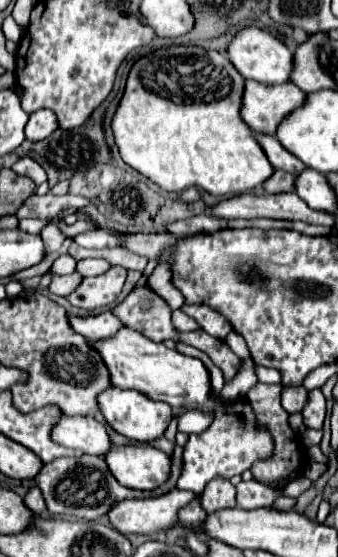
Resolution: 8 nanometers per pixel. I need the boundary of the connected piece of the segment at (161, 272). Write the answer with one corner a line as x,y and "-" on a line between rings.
162,262
156,266
156,270
150,274
148,278
150,288
154,288
154,292
158,292
164,300
168,300
172,310
178,310
184,306
184,294
174,286
172,282
172,264
170,262

